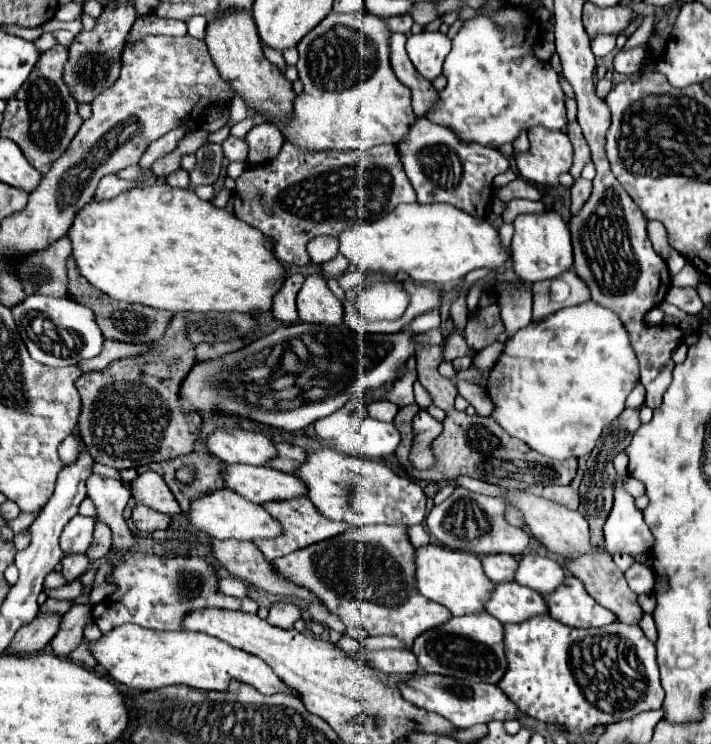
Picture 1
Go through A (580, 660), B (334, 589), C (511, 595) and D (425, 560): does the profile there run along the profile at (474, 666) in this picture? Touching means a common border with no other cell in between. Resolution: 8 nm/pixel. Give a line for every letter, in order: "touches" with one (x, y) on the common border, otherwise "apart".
A: touches (504, 653)
B: touches (429, 629)
C: touches (493, 616)
D: touches (468, 613)

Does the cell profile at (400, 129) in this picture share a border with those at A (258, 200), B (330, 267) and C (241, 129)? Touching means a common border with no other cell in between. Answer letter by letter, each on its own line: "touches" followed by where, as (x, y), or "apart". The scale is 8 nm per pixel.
A: touches (337, 150)
B: apart
C: apart

